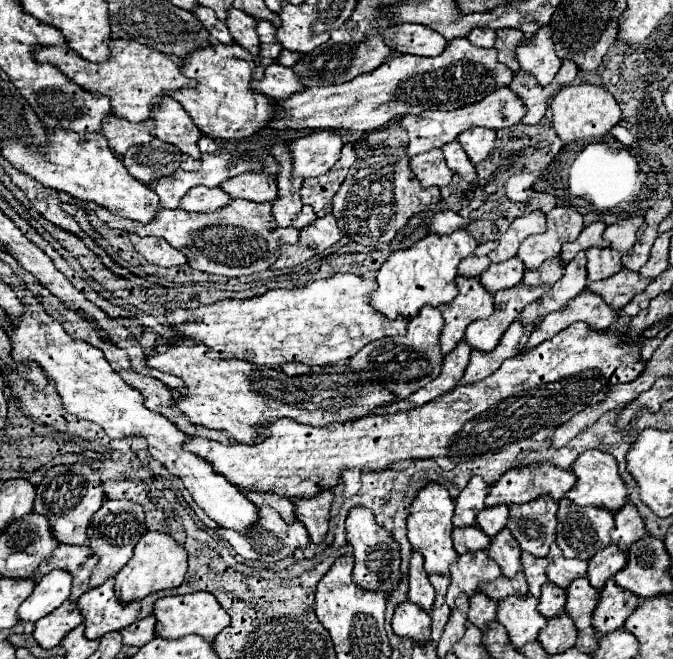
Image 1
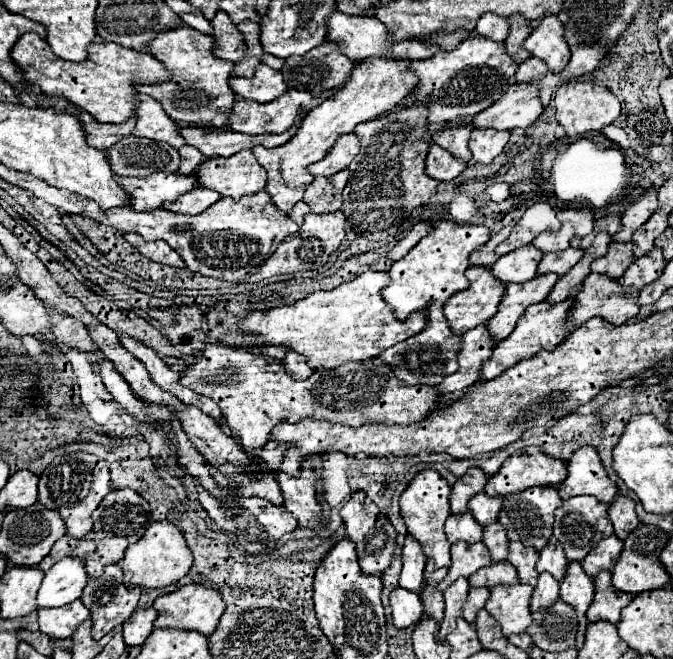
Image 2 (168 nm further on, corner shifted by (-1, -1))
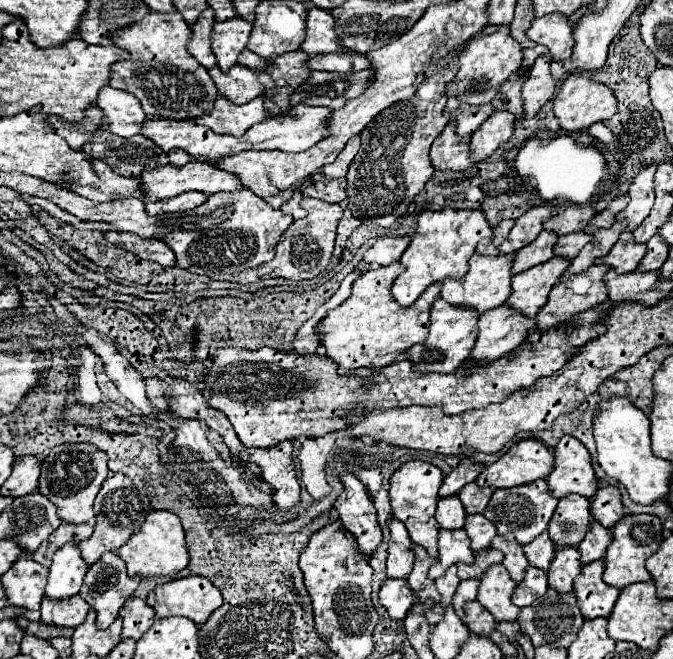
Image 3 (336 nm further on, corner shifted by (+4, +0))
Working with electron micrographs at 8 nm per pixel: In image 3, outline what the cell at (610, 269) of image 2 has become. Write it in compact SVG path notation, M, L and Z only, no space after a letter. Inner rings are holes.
M624 231L618 239L618 243L612 247L612 251L598 259L598 263L606 263L614 267L618 273L630 273L638 267L642 257L646 255L646 245L634 243L632 233Z

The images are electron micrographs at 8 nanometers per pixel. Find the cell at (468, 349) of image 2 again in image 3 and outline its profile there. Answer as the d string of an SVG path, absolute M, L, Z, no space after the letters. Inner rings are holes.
M502 305L480 315L478 341L470 353L474 363L490 363L520 347L530 329L536 329L536 319L530 319L516 309Z

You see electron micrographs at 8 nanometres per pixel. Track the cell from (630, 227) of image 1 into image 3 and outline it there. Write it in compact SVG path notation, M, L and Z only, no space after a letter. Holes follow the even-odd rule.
M648 165L646 169L642 169L634 181L630 183L628 195L630 195L630 203L626 205L626 209L622 209L618 213L618 221L628 223L628 231L634 231L650 213L652 203L654 203L654 173L656 173L656 165Z

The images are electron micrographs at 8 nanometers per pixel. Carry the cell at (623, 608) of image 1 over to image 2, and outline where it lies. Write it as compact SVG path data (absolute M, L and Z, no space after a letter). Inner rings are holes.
M607 570L599 572L593 582L595 582L595 598L587 610L587 620L589 622L605 620L611 624L619 624L621 610L633 600L633 594L615 590L611 584L611 572Z

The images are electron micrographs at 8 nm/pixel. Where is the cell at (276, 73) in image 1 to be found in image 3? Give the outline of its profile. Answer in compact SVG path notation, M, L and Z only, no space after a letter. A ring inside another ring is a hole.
M214 65L212 69L208 69L208 73L214 79L218 91L236 105L244 105L262 95L264 89L274 87L268 73L254 71L242 65L234 65L226 75L220 71L218 65Z

